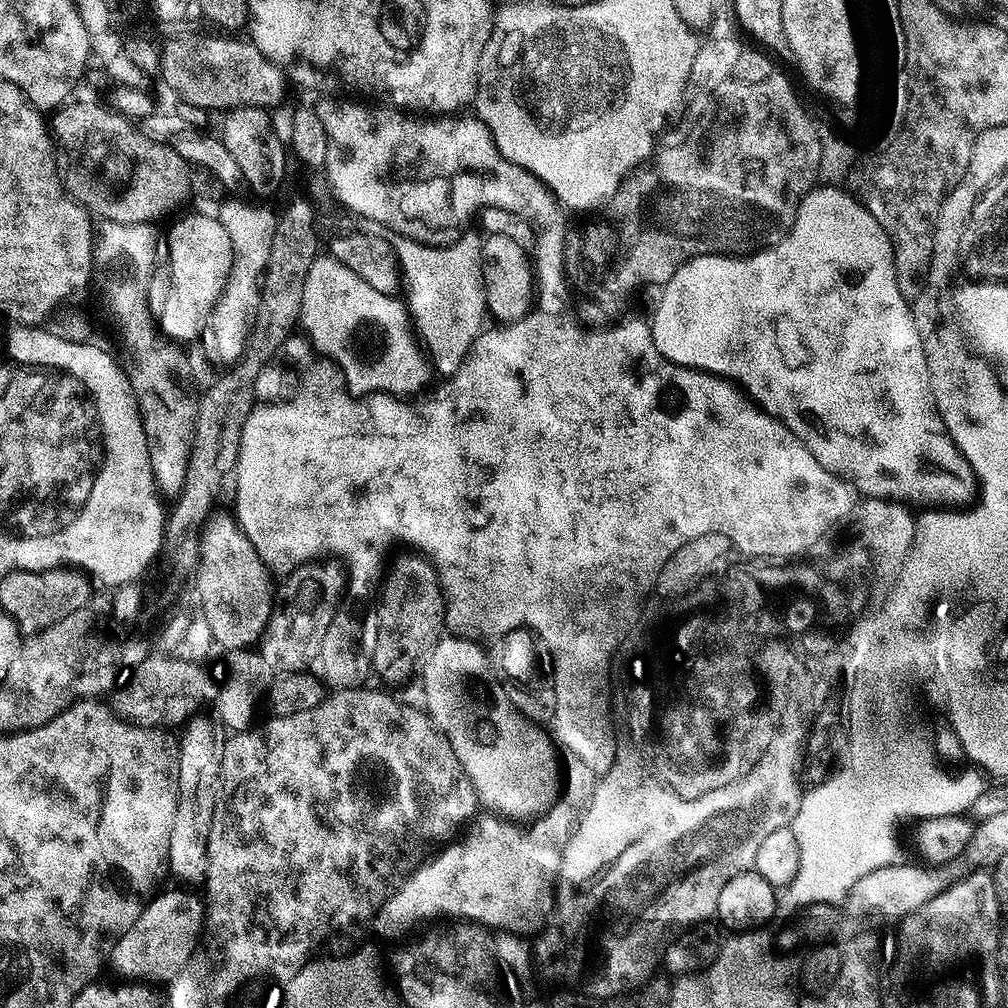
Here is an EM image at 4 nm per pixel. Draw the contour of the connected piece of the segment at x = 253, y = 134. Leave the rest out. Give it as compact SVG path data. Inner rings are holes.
M234 108L227 113L224 120L224 134L222 141L230 154L234 156L238 167L241 170L243 183L256 196L272 196L280 188L280 183L284 180L284 152L286 156L286 144L280 141L278 133L272 129L272 120L267 111L262 108Z

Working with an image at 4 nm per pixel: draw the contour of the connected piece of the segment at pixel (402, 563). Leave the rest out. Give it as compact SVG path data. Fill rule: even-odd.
M427 555L400 556L392 564L376 613L380 619L378 642L374 646L373 673L392 684L400 684L412 671L427 661L432 648L440 643L446 632L445 586L437 566Z

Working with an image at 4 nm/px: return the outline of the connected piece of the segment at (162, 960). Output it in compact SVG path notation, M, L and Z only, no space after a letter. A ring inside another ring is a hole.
M180 888L162 893L149 904L147 901L134 926L118 938L110 957L111 967L113 964L124 975L121 977L132 982L151 982L160 986L160 983L172 981L196 953L196 945L204 931L205 915L205 901Z

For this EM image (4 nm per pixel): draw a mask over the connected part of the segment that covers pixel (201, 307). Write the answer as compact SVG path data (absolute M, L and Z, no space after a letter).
M192 212L189 216L180 216L168 228L168 289L158 304L158 328L169 341L196 340L205 335L209 327L212 312L224 292L224 287L232 265L232 247L226 228L215 215L203 216L200 212Z

